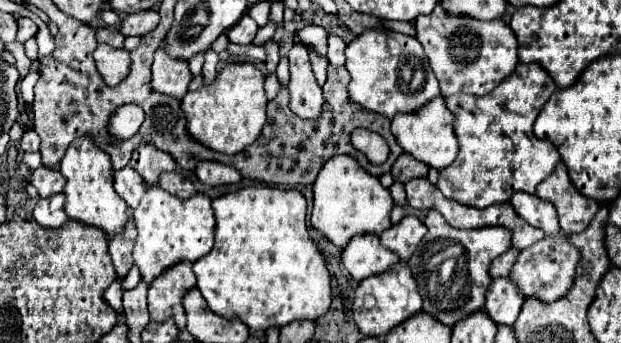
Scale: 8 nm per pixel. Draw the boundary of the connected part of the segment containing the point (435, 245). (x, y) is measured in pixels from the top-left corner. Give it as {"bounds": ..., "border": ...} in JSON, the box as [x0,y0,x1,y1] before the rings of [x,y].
{"bounds":[407,209,511,325],"border":[[[431,209],[425,217],[427,235],[407,261],[423,297],[423,311],[435,319],[455,325],[459,319],[479,311],[485,305],[485,291],[491,283],[489,263],[511,247],[511,233],[503,227],[487,227],[463,231],[447,225],[443,215]]]}

